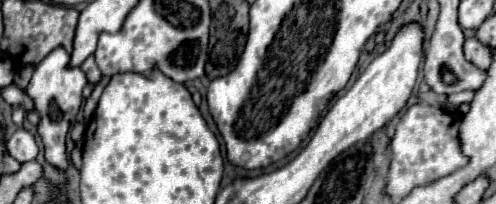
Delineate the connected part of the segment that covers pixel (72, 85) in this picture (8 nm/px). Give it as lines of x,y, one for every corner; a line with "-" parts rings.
58,46
56,50
52,50
34,70
32,80
26,88
28,96
34,100
36,104
36,112
40,114
40,126
38,126
38,134
44,142
44,152
46,152
46,160
50,164
54,164
58,170
64,170
68,166
66,160
66,134
70,130
72,120
76,118
76,114
80,112
82,106
82,90
86,86
86,74
80,68
70,68
70,54

